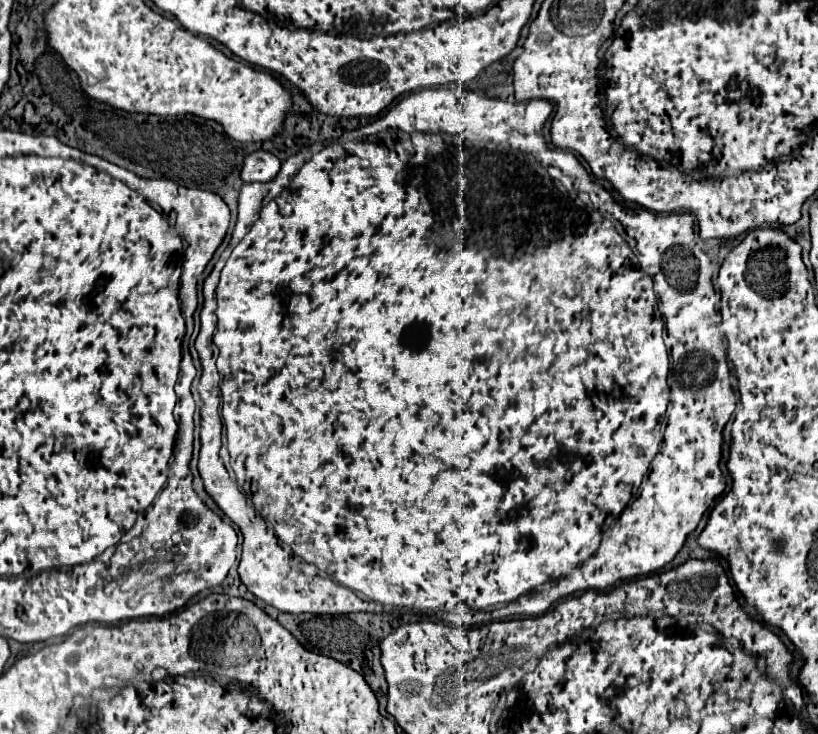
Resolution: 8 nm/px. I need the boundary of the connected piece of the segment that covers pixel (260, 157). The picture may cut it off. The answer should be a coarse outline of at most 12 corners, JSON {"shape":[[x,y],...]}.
{"shape":[[258,149],[244,159],[242,181],[272,181],[280,159]]}

